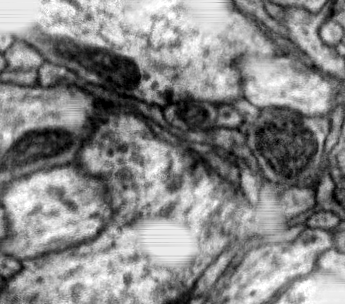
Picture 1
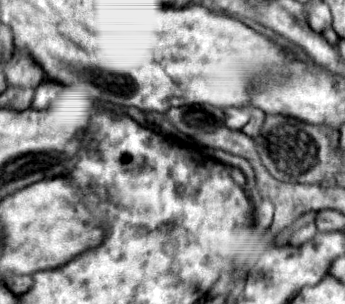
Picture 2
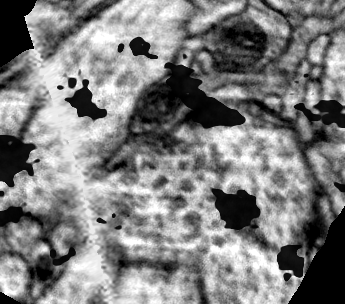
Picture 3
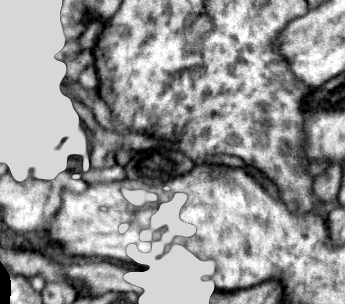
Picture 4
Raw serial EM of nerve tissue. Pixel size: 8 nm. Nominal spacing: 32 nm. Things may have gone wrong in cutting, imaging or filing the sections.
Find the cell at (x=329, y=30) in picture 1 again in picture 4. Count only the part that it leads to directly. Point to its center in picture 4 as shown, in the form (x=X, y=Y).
(x=59, y=297)

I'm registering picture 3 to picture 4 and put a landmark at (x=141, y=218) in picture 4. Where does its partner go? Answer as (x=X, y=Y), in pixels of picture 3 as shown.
(x=126, y=55)

